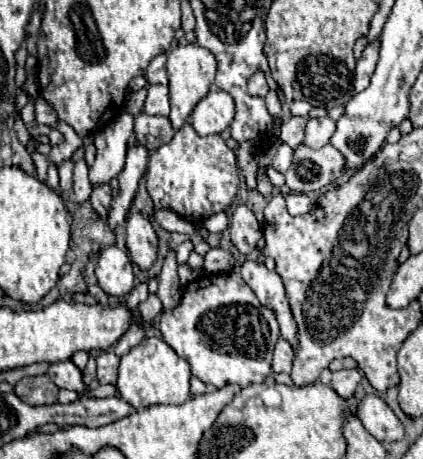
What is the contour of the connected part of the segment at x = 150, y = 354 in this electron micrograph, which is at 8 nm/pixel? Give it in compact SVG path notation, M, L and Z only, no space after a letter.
M144 337L140 345L136 345L130 353L120 359L116 389L124 401L128 401L136 409L144 409L148 405L180 405L190 393L190 365L176 351L166 345L160 337Z

